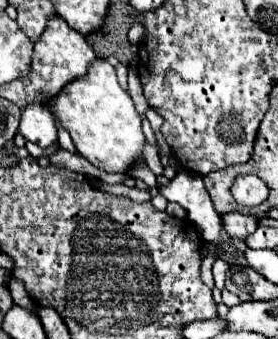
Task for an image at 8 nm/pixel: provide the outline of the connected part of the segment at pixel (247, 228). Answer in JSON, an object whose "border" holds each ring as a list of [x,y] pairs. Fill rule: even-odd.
{"border":[[[229,211],[221,215],[223,227],[229,235],[245,239],[245,235],[251,235],[257,229],[257,219],[253,215],[243,215],[239,211]]]}

